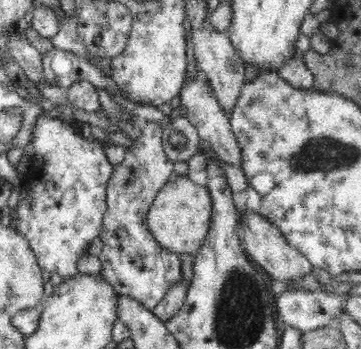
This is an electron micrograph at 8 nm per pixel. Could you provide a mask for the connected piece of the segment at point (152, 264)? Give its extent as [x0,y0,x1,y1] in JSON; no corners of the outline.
[99,122,182,310]

